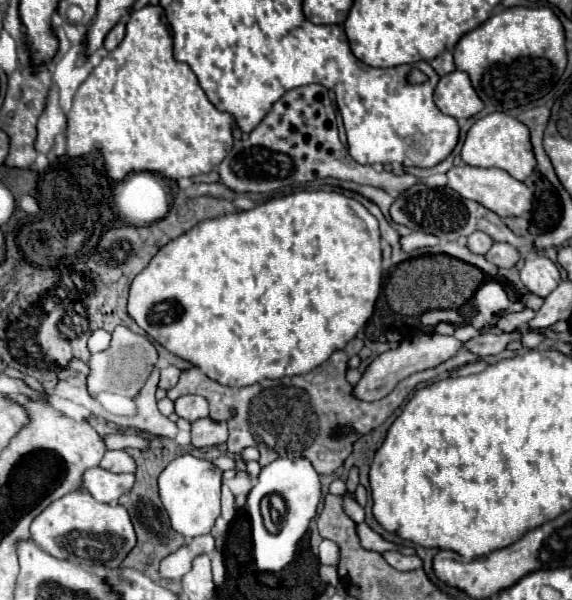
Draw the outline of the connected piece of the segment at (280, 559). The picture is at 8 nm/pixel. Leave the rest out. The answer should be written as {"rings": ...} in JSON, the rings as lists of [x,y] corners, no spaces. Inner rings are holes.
{"rings":[[[281,457],[261,469],[255,487],[247,495],[253,559],[257,569],[279,573],[293,561],[297,543],[307,533],[309,523],[317,513],[319,499],[321,499],[319,475],[305,457],[297,457],[297,459]],[[259,503],[269,503],[269,517],[263,517],[259,513]]]}

